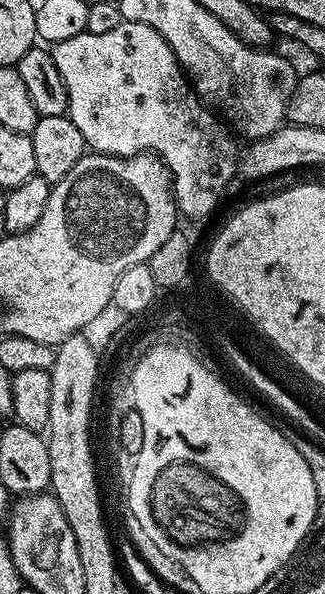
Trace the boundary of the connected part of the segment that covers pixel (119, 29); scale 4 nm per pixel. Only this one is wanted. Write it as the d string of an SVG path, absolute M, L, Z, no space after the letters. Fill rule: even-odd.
M117 21L114 27L109 27L106 31L86 30L84 35L76 35L67 41L59 41L52 44L51 54L53 64L59 73L59 77L65 86L65 101L67 104L67 114L69 119L79 129L83 135L83 141L90 152L99 155L138 155L140 153L152 153L165 164L165 170L169 172L169 177L173 185L173 201L178 212L189 219L201 219L204 215L209 215L217 207L217 202L221 199L221 194L229 187L229 182L239 171L239 147L233 144L234 136L227 130L226 124L210 108L206 107L197 97L186 74L182 71L177 59L171 53L171 49L154 31L142 23L126 23Z

